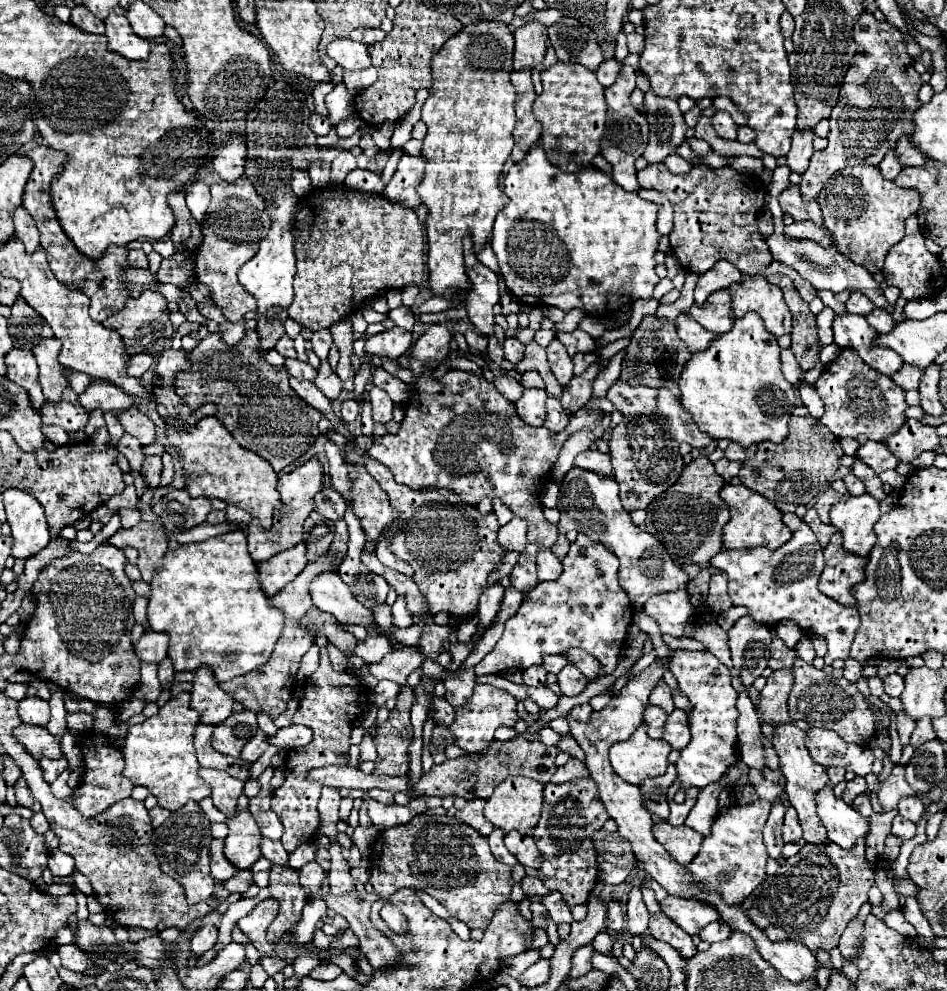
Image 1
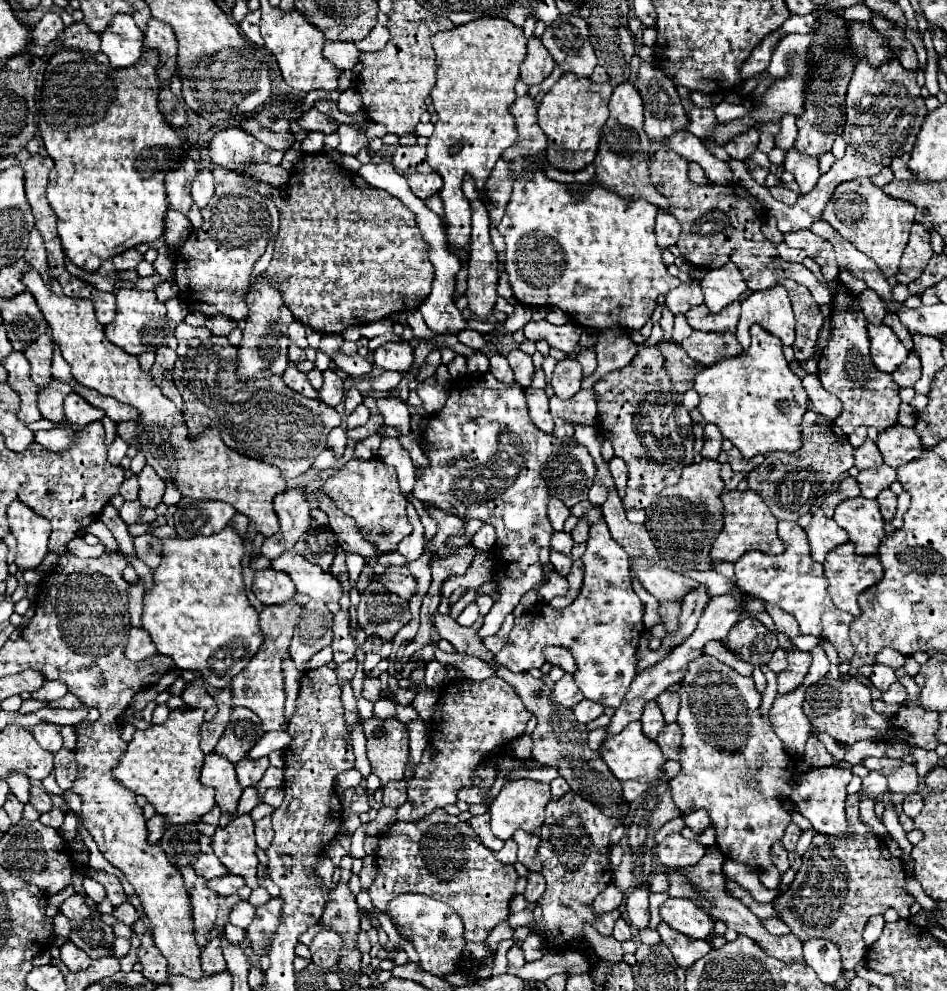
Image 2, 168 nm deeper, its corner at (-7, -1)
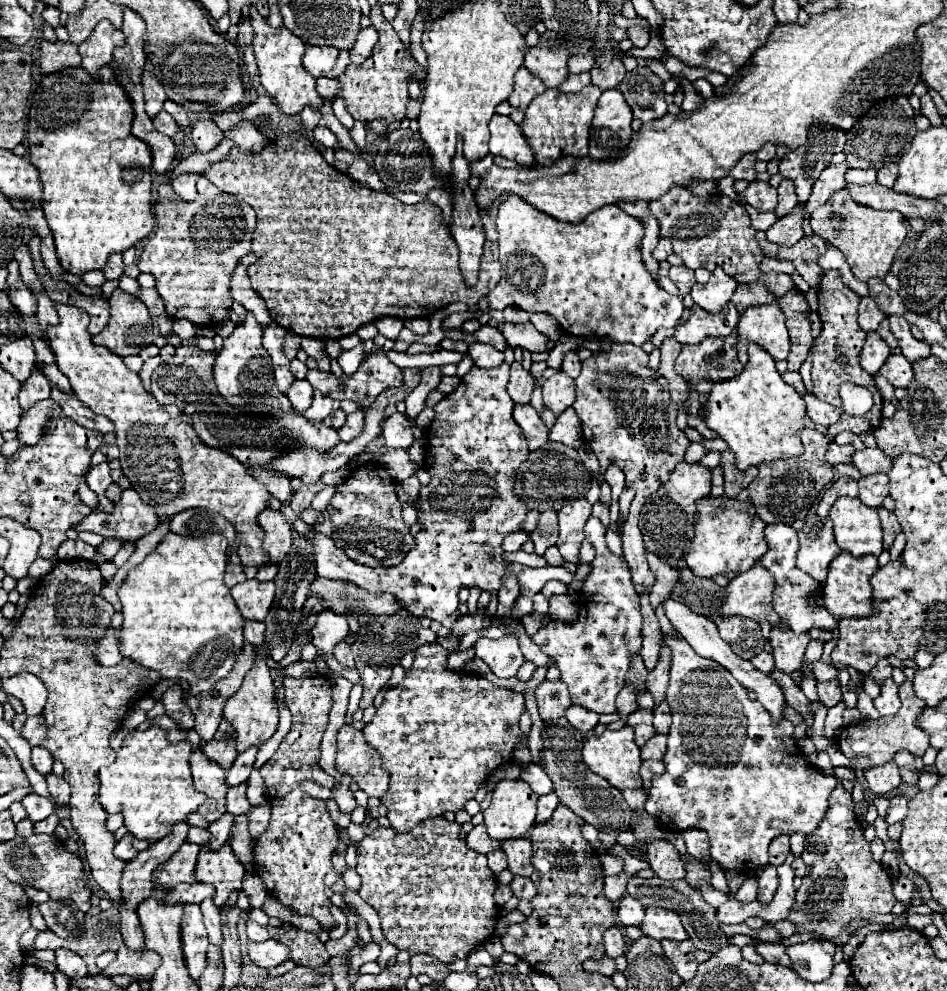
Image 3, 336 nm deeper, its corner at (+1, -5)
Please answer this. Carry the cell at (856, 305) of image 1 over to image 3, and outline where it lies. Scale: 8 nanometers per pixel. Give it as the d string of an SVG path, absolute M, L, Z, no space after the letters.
M866 296L866 298L860 300L860 306L858 306L858 324L866 332L876 330L884 318L886 318L886 314L880 312L880 308L876 306L876 302L870 296Z

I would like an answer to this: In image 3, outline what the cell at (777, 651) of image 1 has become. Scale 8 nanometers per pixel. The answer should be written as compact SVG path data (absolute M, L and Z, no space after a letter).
M760 652L760 654L754 656L750 662L752 662L760 672L766 672L766 674L774 668L774 658L772 658L768 652Z

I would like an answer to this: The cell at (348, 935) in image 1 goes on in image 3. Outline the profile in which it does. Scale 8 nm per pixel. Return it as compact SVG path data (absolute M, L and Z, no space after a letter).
M292 928L280 936L274 936L278 942L288 946L288 956L296 966L322 966L330 960L326 946L310 932Z

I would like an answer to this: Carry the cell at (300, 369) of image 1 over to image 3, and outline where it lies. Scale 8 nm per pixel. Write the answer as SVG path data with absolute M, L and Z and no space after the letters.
M294 380L292 386L286 390L286 396L296 412L304 412L312 404L312 386L308 380Z

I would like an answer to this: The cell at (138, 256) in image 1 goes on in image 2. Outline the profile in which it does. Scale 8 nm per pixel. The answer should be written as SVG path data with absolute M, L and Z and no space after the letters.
M130 248L130 250L114 256L112 262L114 262L114 266L116 266L118 270L136 270L136 266L138 266L142 260L144 260L144 256L142 256L136 248Z

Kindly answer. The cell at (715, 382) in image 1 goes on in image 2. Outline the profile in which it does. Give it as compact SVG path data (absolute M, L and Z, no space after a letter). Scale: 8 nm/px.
M760 324L750 326L750 336L752 344L748 350L706 366L694 380L694 390L700 394L698 410L702 422L716 424L746 460L774 450L798 450L800 422L808 410L806 390L782 354L782 342Z

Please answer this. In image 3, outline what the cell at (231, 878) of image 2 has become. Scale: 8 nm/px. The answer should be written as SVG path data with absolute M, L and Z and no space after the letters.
M178 884L174 886L166 896L164 896L164 902L166 904L200 904L202 898L212 898L214 890L210 888L210 884Z

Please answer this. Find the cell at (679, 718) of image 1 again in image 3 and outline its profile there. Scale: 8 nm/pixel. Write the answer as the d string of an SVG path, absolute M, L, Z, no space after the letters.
M656 734L656 736L652 736L644 746L642 746L642 760L662 760L662 756L664 756L664 752L666 752L666 736L662 736L662 734Z

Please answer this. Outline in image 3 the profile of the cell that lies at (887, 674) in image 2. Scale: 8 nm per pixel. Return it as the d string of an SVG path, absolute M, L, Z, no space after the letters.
M880 658L878 664L872 668L872 676L874 676L874 680L876 680L878 684L880 684L882 680L890 678L890 676L892 676L892 666L890 666L890 662L888 662L886 658Z

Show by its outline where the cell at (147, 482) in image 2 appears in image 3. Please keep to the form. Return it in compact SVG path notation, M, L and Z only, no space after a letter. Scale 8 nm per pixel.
M124 490L118 504L114 504L114 510L110 514L106 512L92 512L88 518L84 518L74 526L74 530L86 530L100 534L104 538L118 538L124 542L136 542L142 536L150 534L158 524L158 518L154 516L154 508L148 508L148 504L142 504L138 500L138 494Z

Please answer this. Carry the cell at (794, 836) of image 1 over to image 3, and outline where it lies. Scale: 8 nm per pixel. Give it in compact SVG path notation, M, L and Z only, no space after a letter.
M778 836L772 840L770 844L770 864L772 866L780 866L786 856L790 852L790 844L788 844L788 836Z

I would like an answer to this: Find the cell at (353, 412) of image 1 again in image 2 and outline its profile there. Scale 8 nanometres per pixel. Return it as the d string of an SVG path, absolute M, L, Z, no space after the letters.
M360 404L360 406L346 418L346 424L348 424L348 428L358 428L358 426L364 426L368 420L370 420L370 410L368 410L364 404Z

